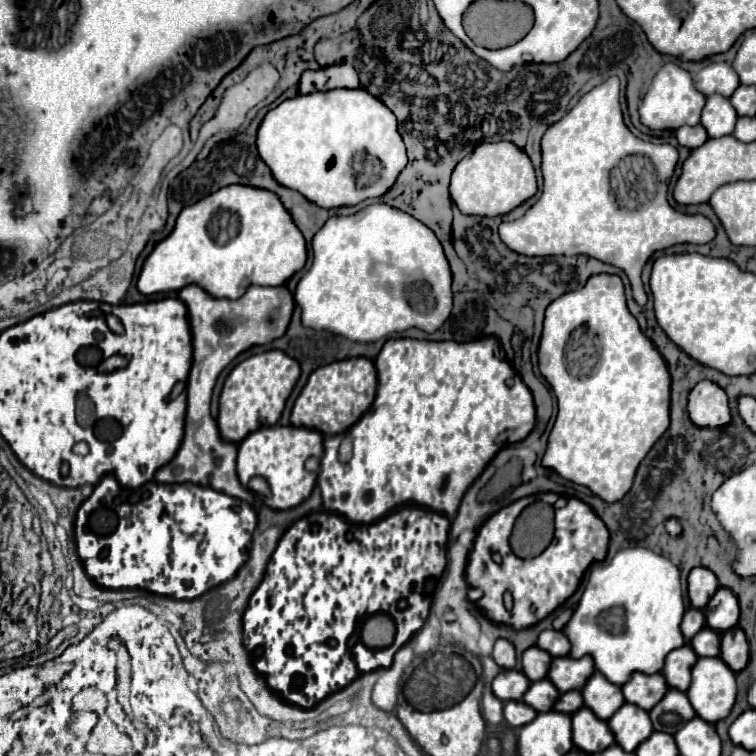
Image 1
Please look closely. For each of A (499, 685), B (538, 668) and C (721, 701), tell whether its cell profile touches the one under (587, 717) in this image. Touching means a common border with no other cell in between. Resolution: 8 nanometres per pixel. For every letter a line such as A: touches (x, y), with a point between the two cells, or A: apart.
A: apart
B: apart
C: apart

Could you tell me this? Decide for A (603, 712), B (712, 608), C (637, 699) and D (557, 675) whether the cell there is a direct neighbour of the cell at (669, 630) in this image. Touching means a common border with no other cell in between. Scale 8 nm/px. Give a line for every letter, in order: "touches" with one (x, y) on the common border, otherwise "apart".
A: touches (607, 678)
B: apart
C: touches (641, 673)
D: touches (582, 657)

